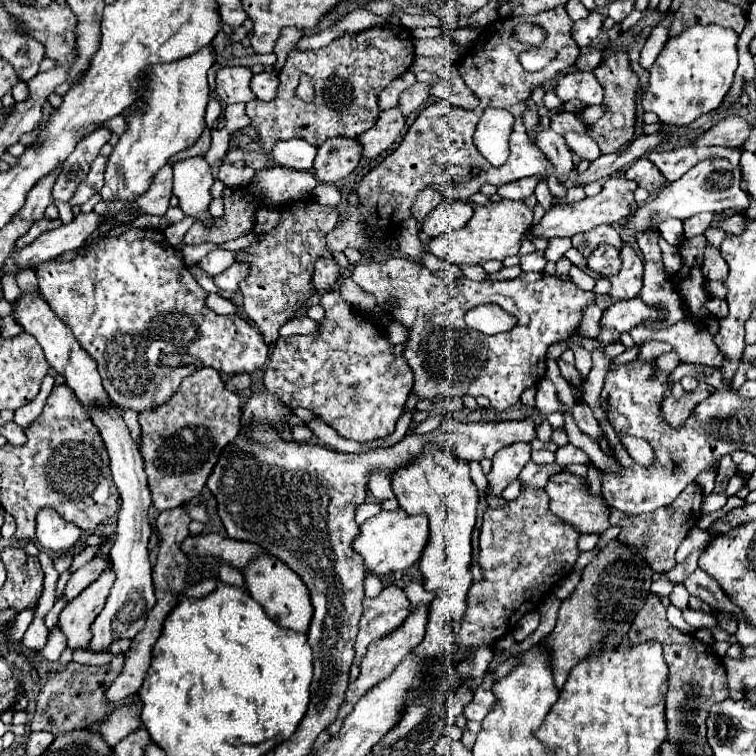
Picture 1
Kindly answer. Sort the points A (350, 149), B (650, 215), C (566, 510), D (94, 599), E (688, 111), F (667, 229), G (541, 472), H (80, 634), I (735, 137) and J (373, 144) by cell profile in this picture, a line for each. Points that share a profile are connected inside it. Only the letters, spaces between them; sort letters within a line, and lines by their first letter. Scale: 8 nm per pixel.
A
B
C
D H
E
F
G
I
J

